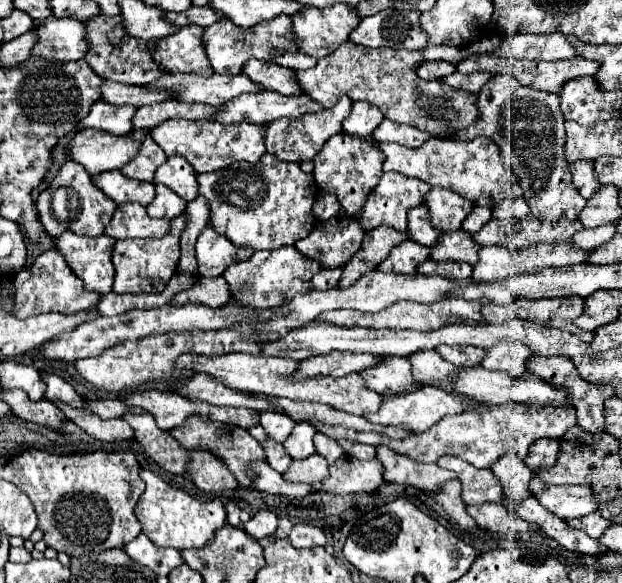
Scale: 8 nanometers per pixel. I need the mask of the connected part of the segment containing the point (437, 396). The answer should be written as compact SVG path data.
M425 385L423 389L419 391L413 391L413 393L407 393L407 395L399 395L399 397L389 397L383 401L381 409L377 413L371 413L371 415L365 415L371 423L379 423L379 425L403 425L415 433L423 433L427 429L431 429L439 419L443 419L445 415L451 415L451 413L463 413L467 409L467 401L465 397L457 397L453 393L445 393L437 387L431 387L431 385Z

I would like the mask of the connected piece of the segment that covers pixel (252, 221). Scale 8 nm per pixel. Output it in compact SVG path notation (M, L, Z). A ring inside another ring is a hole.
M265 153L255 165L239 161L213 173L201 173L197 175L197 183L199 183L199 195L207 199L211 209L211 227L239 247L279 249L283 245L295 245L299 239L307 237L315 225L311 207L315 203L319 187L315 185L313 175L301 171L299 163L279 161L277 157Z

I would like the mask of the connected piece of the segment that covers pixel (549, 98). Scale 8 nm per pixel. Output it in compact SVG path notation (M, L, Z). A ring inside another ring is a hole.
M495 75L479 93L477 107L481 111L481 121L473 123L465 131L457 131L453 139L473 139L473 137L491 137L501 149L507 167L511 167L523 185L525 191L525 201L531 209L531 213L523 219L513 219L511 221L511 245L515 249L527 247L529 243L539 243L539 241L559 241L559 239L569 239L577 231L583 229L579 221L579 213L585 207L585 199L579 195L579 191L573 187L571 173L569 173L569 161L565 157L565 117L559 107L559 95L555 93L545 93L531 89L527 85L521 85L515 75Z

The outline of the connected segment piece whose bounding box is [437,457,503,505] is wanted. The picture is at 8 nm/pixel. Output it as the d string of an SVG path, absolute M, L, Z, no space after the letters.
M439 457L437 465L457 473L457 479L463 487L461 499L467 505L479 505L487 501L501 503L501 485L491 469L477 469L459 457Z

